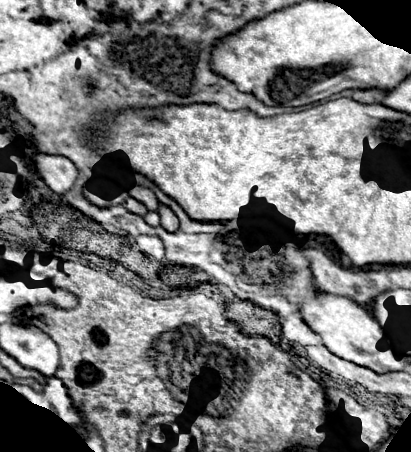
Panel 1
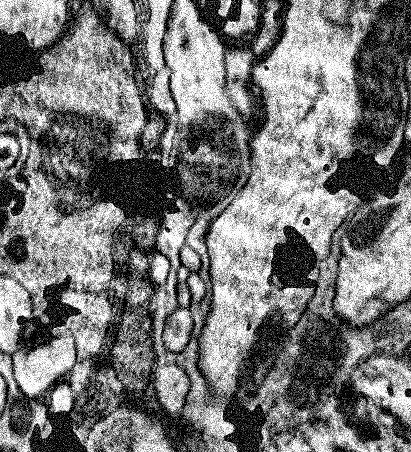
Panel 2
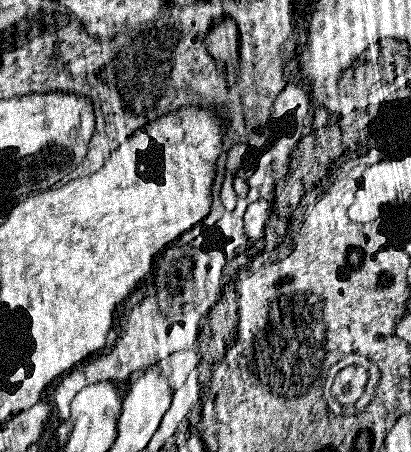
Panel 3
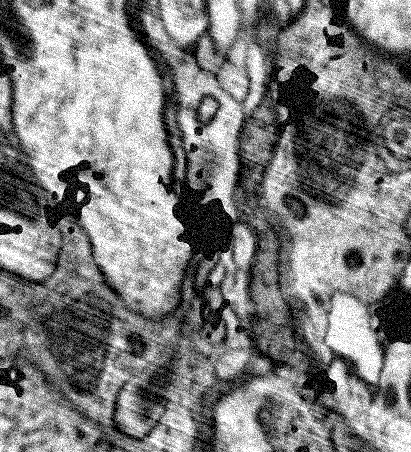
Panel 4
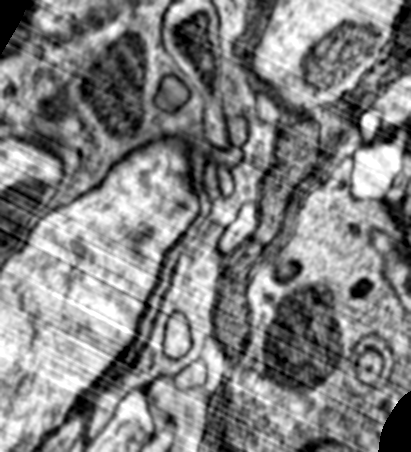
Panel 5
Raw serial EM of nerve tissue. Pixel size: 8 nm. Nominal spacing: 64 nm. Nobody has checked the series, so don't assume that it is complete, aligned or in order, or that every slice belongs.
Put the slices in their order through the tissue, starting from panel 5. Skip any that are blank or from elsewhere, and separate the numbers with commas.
5, 4, 3, 1, 2

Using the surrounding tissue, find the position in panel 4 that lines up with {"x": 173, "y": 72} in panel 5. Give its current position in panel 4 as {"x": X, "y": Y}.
{"x": 131, "y": 365}

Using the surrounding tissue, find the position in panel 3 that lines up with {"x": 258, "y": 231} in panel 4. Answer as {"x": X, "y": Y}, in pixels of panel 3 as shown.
{"x": 256, "y": 244}

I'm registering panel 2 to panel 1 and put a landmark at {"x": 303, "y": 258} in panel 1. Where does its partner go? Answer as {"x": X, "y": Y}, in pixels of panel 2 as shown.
{"x": 229, "y": 125}

